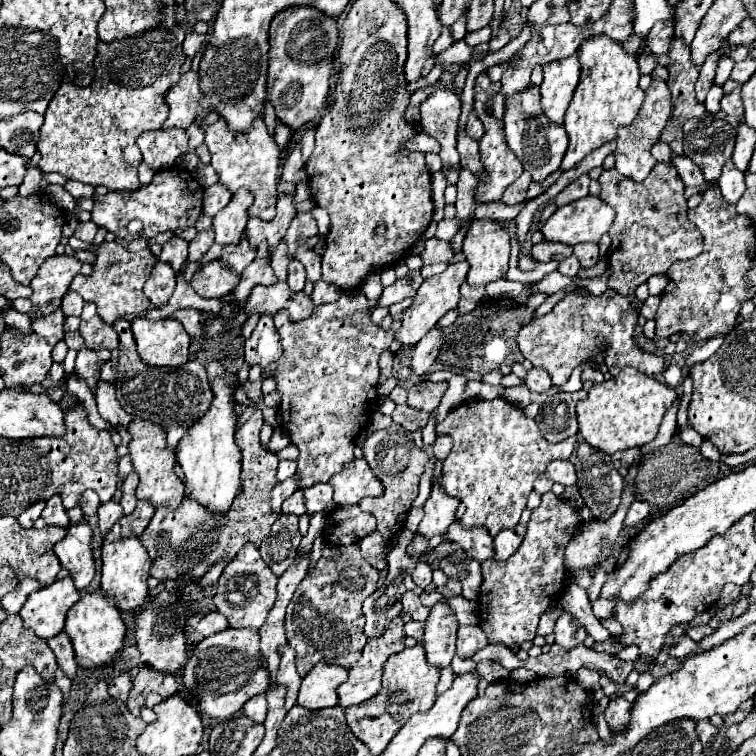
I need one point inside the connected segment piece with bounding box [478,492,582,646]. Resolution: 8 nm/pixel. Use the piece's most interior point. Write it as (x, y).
(515, 593)

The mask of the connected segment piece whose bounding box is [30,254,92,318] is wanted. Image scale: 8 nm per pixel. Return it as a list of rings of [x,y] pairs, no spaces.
[[[68,254],[46,258],[46,262],[40,266],[36,278],[32,278],[32,282],[30,282],[30,288],[32,288],[30,302],[36,304],[36,308],[38,308],[36,318],[48,316],[54,310],[58,310],[62,296],[66,294],[72,278],[76,274],[89,276],[90,272],[92,272],[90,264],[80,262]]]

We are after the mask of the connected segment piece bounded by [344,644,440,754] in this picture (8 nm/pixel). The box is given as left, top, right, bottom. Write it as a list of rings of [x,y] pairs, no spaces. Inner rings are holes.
[[[416,644],[412,648],[404,648],[394,658],[388,658],[384,664],[384,676],[382,676],[382,690],[370,698],[368,702],[362,702],[360,706],[350,706],[344,710],[346,722],[354,736],[370,748],[372,754],[380,754],[392,736],[406,724],[406,720],[416,712],[426,712],[432,708],[436,700],[436,682],[440,672],[432,670],[424,658],[422,644]]]

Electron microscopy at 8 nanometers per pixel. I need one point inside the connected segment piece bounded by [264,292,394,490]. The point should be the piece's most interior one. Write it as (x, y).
(327, 377)

